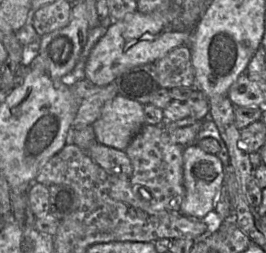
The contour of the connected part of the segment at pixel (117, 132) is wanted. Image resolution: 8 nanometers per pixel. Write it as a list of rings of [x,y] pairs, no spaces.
[[[116,95],[102,108],[97,120],[91,124],[96,140],[106,146],[125,150],[144,123],[144,105]]]

